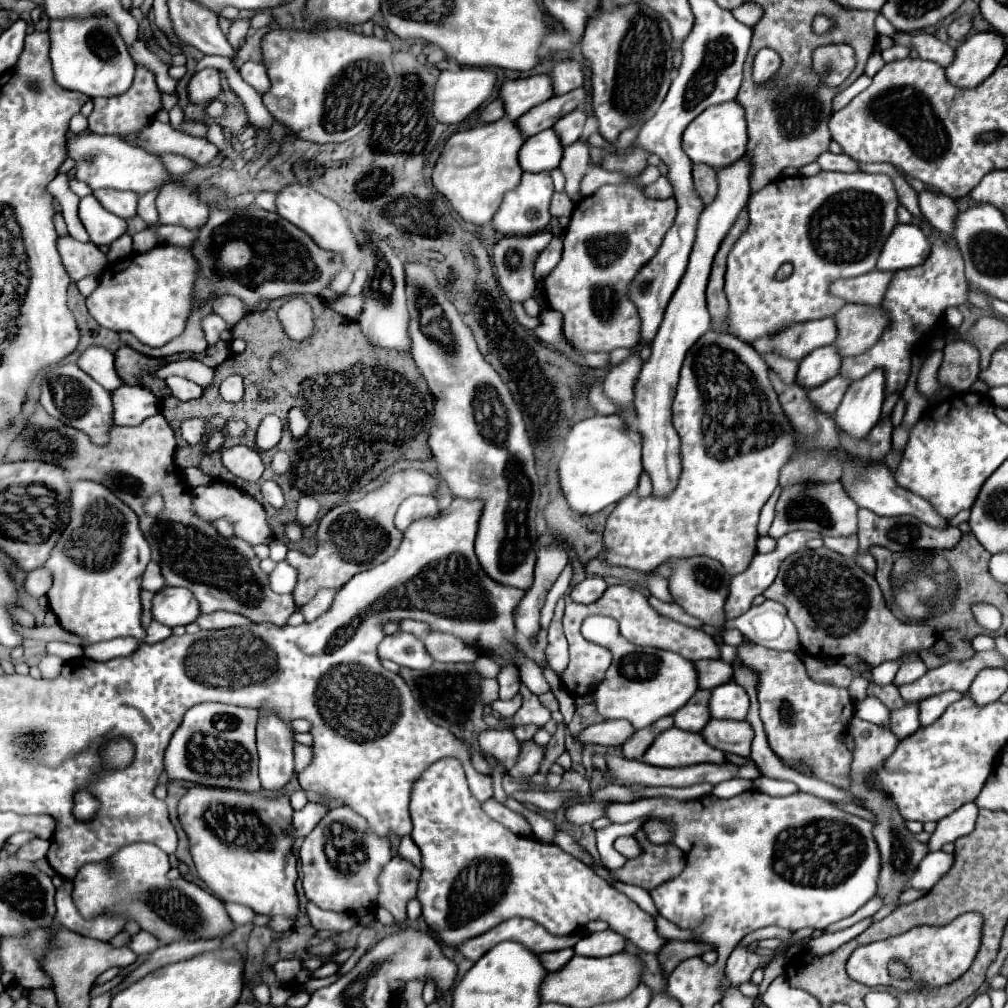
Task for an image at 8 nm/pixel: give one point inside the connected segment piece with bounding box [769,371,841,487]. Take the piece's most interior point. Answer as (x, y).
(817, 461)

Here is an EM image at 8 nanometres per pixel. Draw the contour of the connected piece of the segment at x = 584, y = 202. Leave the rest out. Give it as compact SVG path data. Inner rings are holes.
M635 183L603 185L597 193L583 197L571 215L571 223L565 233L565 251L559 265L543 279L543 295L549 309L563 315L563 335L571 339L571 345L579 353L597 353L617 347L635 347L639 341L639 313L633 301L627 297L627 285L635 279L637 271L651 261L651 255L659 251L659 245L673 225L677 215L675 199L649 199L643 195L643 187Z

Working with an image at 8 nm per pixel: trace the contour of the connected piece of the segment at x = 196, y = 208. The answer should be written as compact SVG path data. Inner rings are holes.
M167 185L167 189L159 191L157 209L161 225L185 225L189 229L205 225L209 209L191 189L189 185L183 189L179 189L179 185Z

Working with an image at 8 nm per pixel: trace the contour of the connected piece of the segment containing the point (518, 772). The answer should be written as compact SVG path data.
M525 741L521 745L521 755L517 765L509 771L509 775L513 779L529 779L539 771L539 765L545 757L545 747L533 743L533 741Z

